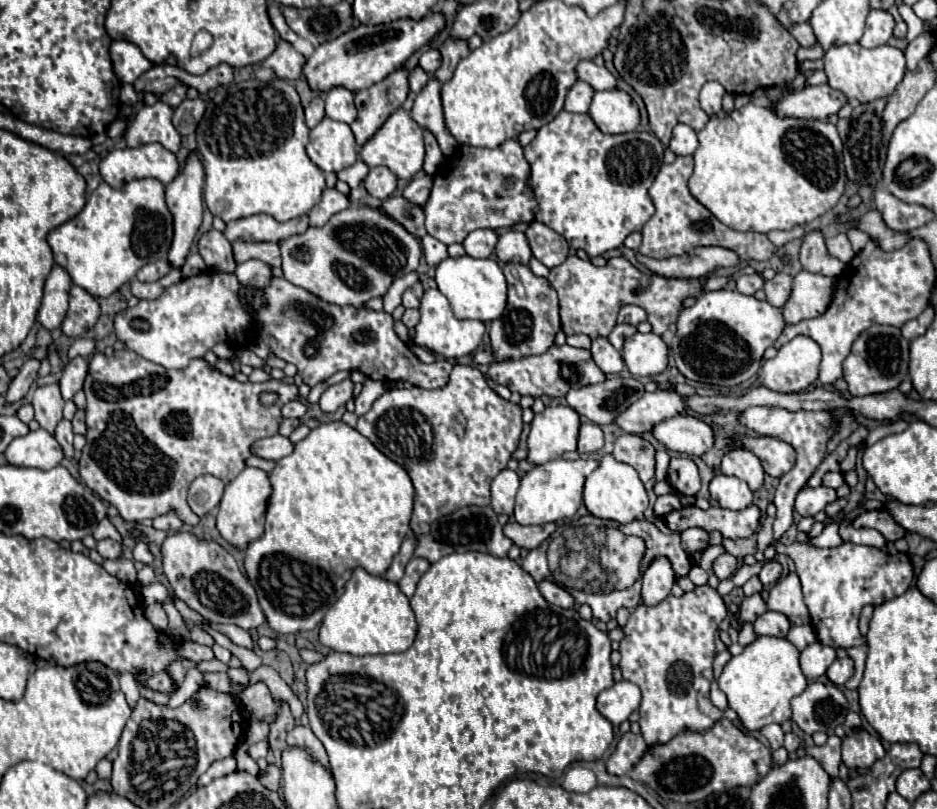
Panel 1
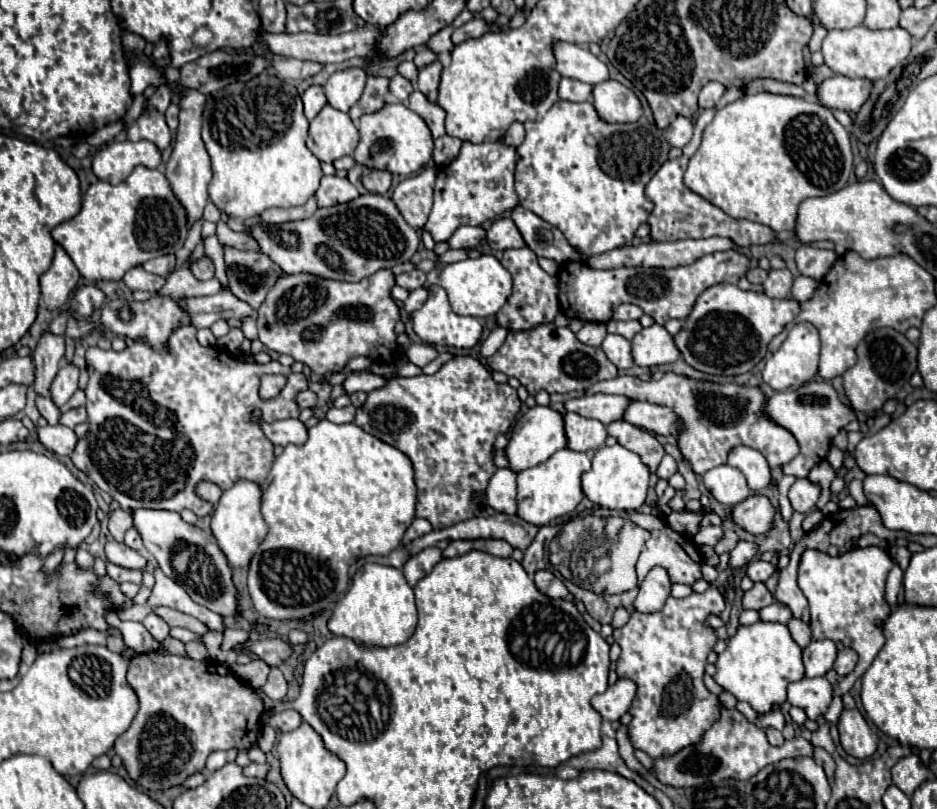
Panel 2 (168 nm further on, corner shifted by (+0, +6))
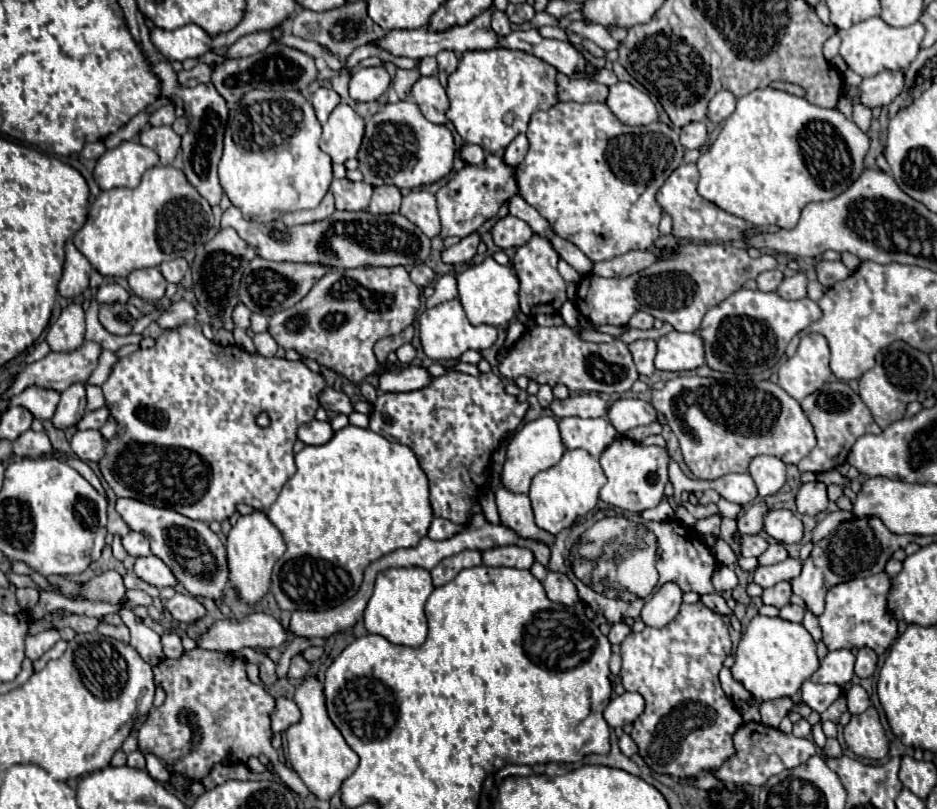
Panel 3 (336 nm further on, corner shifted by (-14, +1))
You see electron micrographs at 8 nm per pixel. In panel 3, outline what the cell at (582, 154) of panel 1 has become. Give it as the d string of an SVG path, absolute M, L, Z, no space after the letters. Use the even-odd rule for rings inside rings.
M565 101L549 111L535 113L529 121L527 139L531 145L529 153L515 171L519 191L521 197L551 223L557 235L575 243L591 261L613 259L627 251L649 249L653 245L659 237L657 225L663 213L655 195L665 179L681 165L685 153L675 129L659 121L629 127L619 123L605 103Z

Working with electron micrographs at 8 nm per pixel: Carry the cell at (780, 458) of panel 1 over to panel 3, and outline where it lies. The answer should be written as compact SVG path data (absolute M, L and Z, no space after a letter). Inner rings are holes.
M675 377L665 383L663 389L653 389L651 403L661 411L677 435L683 451L683 459L697 479L717 479L727 473L745 473L747 465L757 455L775 455L787 465L797 465L815 447L815 433L801 411L799 401L787 395L779 385L771 381L741 383L741 381L717 381L709 377Z

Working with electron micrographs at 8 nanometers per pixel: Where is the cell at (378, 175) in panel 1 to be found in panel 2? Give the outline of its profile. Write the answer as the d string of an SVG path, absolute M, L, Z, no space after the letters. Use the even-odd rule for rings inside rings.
M371 170L363 178L363 186L373 194L385 194L391 188L391 174L387 170Z

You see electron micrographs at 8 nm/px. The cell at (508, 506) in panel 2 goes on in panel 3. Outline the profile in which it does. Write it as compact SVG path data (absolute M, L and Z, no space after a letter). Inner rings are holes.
M499 489L495 493L495 499L497 499L497 509L503 525L515 529L525 539L553 539L553 535L545 533L535 525L529 495Z

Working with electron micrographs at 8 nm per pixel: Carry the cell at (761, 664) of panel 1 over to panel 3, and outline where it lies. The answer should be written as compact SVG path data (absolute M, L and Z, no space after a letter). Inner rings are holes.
M757 615L749 623L749 627L745 629L745 633L737 645L735 665L731 667L731 673L733 673L735 681L739 681L759 703L763 703L763 701L773 701L773 699L781 699L781 697L793 697L801 689L803 681L807 681L817 669L819 669L819 659L815 653L815 641L801 623L791 623L781 617Z

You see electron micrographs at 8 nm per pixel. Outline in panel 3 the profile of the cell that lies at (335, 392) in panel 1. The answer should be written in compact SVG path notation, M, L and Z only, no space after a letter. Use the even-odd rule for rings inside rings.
M407 365L403 369L395 369L391 373L385 373L379 377L379 391L415 391L425 387L431 381L429 373L423 367L413 367Z

